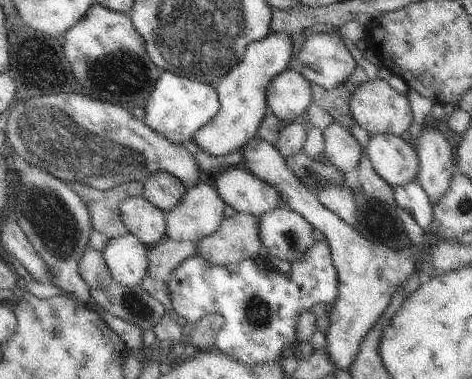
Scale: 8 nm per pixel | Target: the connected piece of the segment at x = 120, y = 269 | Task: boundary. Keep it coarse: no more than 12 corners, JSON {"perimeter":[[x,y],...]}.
{"perimeter":[[128,231],[102,252],[113,280],[142,283],[149,251]]}

